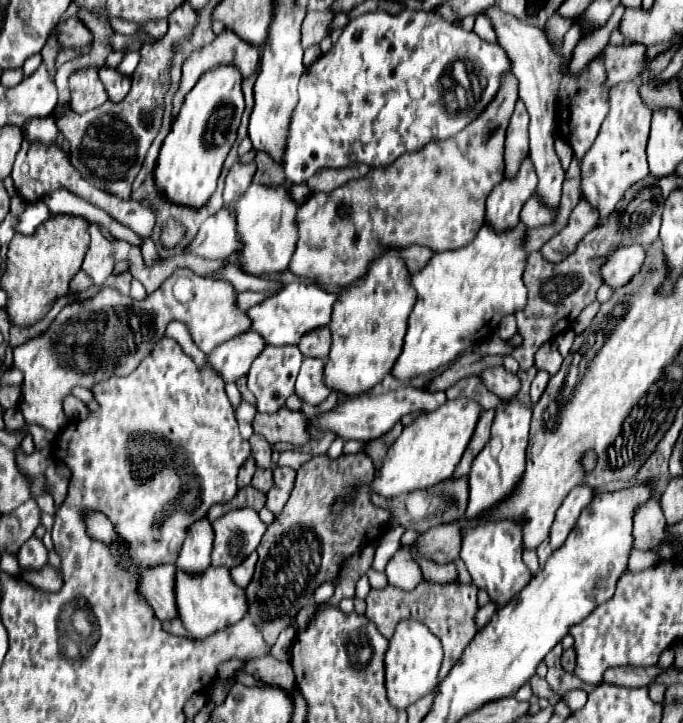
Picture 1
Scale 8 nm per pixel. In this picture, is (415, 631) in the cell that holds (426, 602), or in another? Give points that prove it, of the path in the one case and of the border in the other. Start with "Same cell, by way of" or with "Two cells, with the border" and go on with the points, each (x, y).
Two cells, with the border (389, 639), (393, 637), (396, 627), (403, 620), (414, 618), (425, 624), (431, 631), (431, 634), (435, 635), (436, 639), (439, 639), (441, 643)

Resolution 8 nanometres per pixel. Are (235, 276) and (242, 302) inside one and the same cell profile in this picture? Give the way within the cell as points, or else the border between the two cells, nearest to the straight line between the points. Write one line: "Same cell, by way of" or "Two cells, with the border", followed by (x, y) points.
Two cells, with the border (238, 293), (244, 291), (277, 292)

